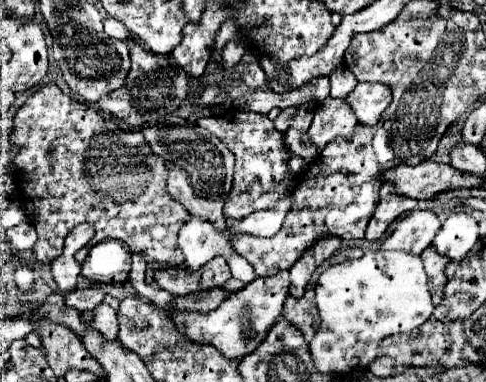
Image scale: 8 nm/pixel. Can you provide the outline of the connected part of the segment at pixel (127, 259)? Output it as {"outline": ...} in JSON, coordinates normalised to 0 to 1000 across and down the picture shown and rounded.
{"outline":[[[216,626],[187,647],[167,694],[167,725],[179,736],[257,741],[270,704],[270,652],[245,626]]]}

